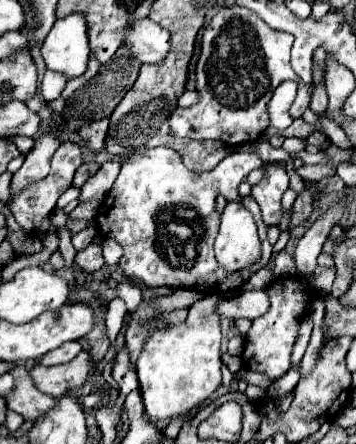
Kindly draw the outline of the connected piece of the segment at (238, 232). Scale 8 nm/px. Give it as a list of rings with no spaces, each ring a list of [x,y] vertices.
[[[240,201],[226,203],[214,251],[220,267],[228,273],[246,269],[260,259],[262,252],[257,226]]]

